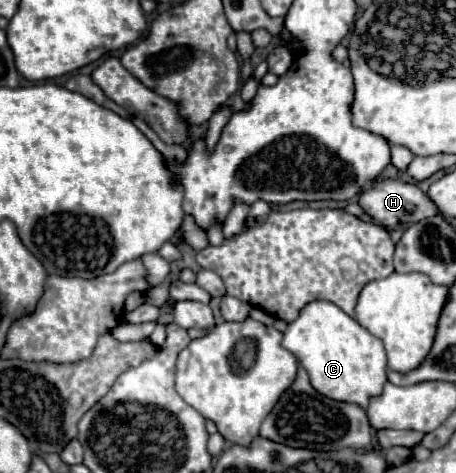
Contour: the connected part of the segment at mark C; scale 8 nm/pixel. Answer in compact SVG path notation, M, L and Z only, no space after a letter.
M309 302L301 310L299 318L283 332L283 346L299 358L301 366L309 374L311 386L315 386L315 390L327 398L357 404L367 410L367 402L375 394L383 392L387 382L387 358L383 342L359 326L355 318L347 316L333 302Z

